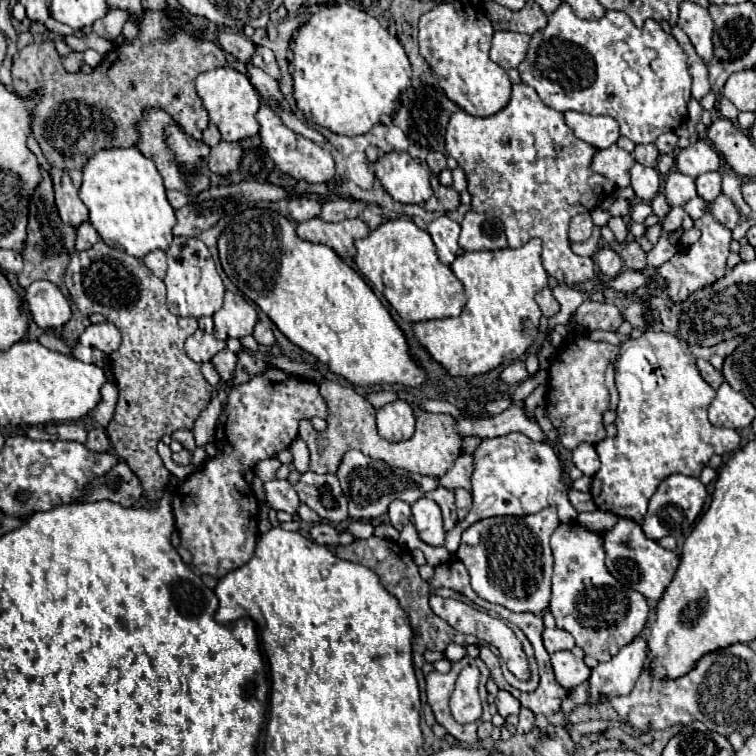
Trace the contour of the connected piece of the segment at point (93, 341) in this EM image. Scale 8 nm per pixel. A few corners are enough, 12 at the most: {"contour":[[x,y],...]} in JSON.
{"contour":[[110,322],[90,324],[80,344],[104,354],[120,346],[120,330]]}

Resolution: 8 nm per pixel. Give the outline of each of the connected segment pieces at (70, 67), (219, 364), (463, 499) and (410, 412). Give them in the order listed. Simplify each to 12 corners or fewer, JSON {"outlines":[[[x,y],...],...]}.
{"outlines":[[[82,52],[62,56],[62,66],[70,74],[84,64]],[[224,348],[212,358],[222,382],[236,368],[236,354]],[[456,488],[458,520],[472,508],[472,494],[464,488]],[[404,400],[378,410],[376,424],[390,442],[414,434],[414,408]]]}

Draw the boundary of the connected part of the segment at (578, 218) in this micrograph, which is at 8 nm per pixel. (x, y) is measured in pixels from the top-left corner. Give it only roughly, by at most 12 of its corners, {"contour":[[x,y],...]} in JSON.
{"contour":[[590,212],[570,220],[570,242],[584,242],[592,234]]}

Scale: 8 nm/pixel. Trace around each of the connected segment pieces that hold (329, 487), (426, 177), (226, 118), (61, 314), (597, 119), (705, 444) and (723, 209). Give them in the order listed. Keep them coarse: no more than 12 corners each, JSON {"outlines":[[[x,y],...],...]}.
{"outlines":[[[302,474],[300,500],[322,520],[348,518],[334,474]],[[386,152],[376,178],[402,204],[432,196],[430,170],[408,152]],[[226,66],[196,78],[222,140],[258,134],[260,96]],[[48,280],[26,288],[34,322],[58,330],[70,320],[70,304]],[[566,112],[574,134],[596,146],[618,142],[620,130],[610,116]],[[646,330],[614,360],[616,436],[590,494],[642,524],[670,474],[698,476],[740,434],[688,344]],[[720,194],[712,202],[712,216],[726,228],[738,224],[738,208]]]}

